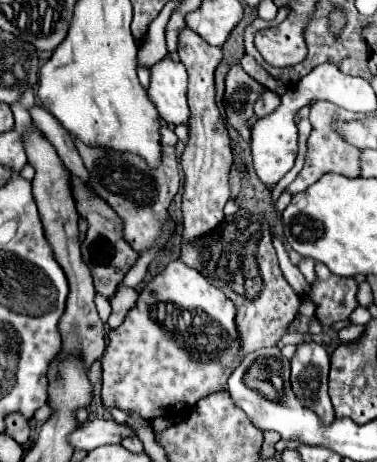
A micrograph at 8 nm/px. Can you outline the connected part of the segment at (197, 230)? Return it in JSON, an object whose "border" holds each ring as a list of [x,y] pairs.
{"border":[[[185,28],[179,36],[179,56],[189,74],[189,142],[181,154],[183,180],[183,236],[195,240],[213,230],[223,220],[223,206],[229,200],[229,168],[233,162],[231,138],[227,134],[225,120],[215,104],[215,68],[219,66],[223,52],[217,46],[209,46],[199,34]]]}

